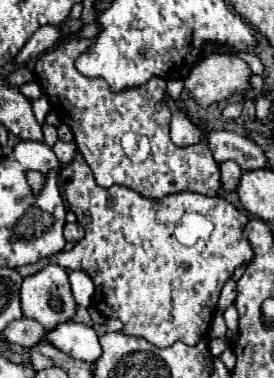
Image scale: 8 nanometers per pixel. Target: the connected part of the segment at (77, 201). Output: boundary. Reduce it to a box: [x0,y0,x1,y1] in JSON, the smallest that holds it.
[17,151,253,347]

